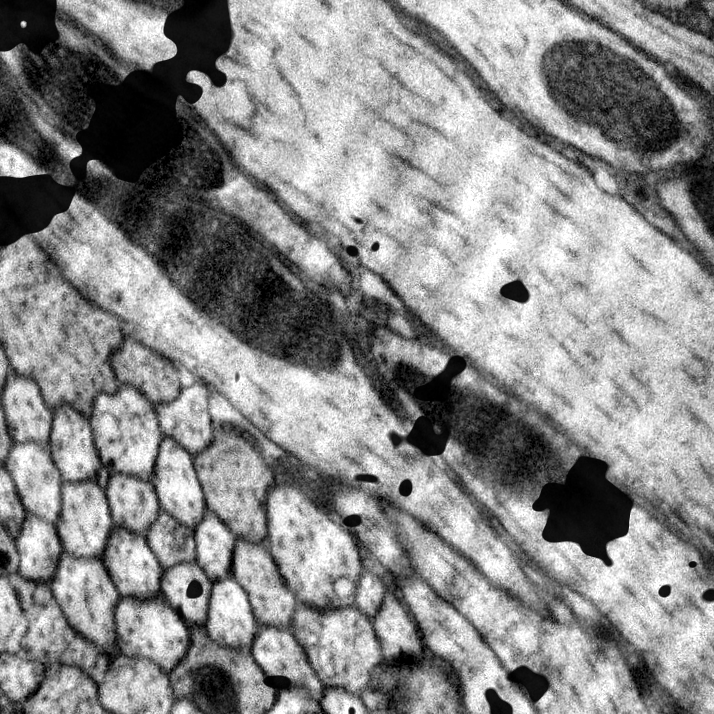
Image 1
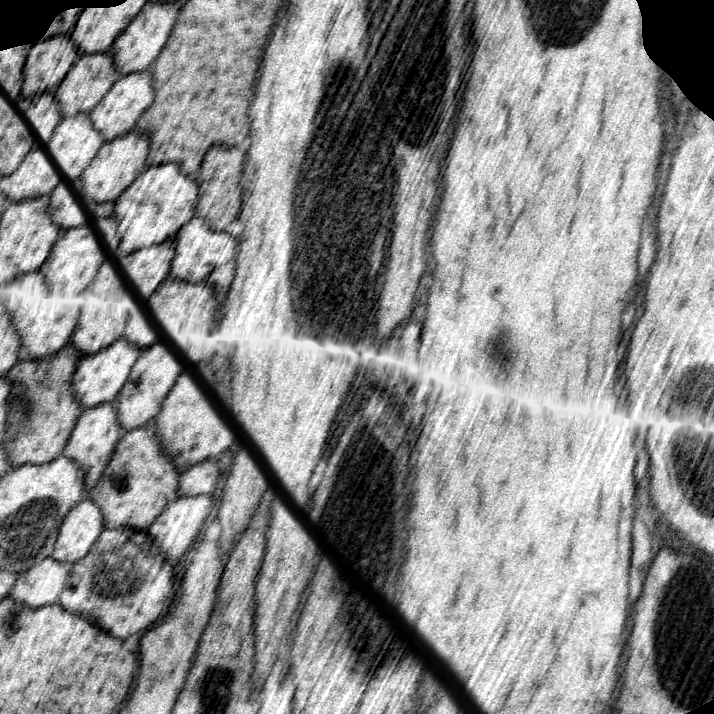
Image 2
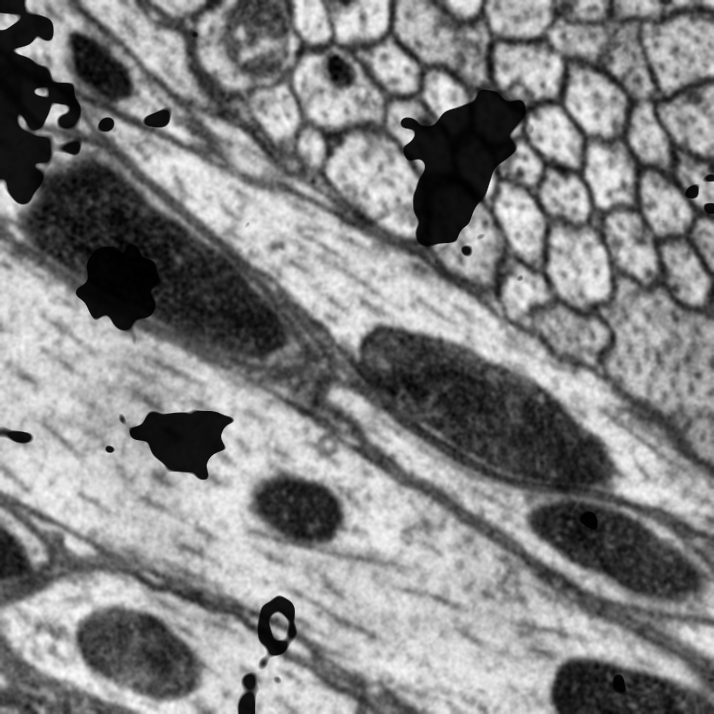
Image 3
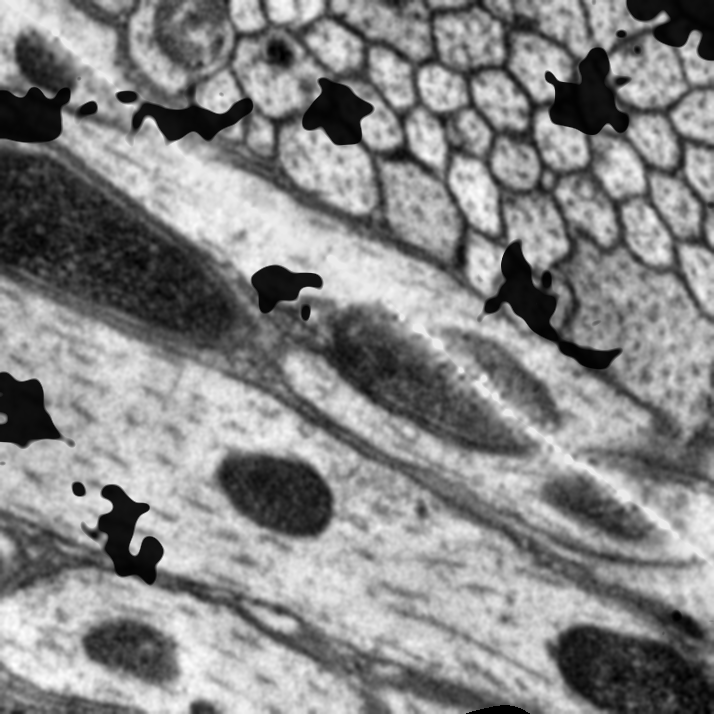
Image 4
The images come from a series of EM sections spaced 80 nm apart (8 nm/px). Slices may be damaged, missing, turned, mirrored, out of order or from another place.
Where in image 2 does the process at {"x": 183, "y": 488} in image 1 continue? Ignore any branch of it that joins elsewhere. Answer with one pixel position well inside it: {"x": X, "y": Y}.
{"x": 138, "y": 272}

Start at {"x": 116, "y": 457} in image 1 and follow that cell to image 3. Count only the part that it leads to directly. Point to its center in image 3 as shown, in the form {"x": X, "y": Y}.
{"x": 579, "y": 264}

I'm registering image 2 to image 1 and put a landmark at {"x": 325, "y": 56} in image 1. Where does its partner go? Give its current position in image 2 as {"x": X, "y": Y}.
{"x": 578, "y": 168}

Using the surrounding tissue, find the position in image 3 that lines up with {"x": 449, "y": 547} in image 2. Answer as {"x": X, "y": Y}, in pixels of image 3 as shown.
{"x": 156, "y": 379}

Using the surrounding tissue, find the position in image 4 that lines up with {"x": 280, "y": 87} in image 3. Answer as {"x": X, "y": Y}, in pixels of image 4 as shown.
{"x": 219, "y": 66}

